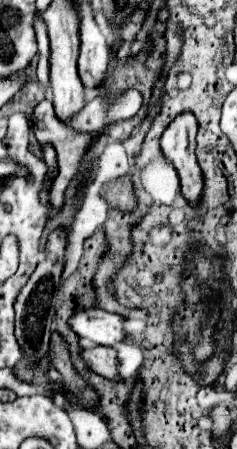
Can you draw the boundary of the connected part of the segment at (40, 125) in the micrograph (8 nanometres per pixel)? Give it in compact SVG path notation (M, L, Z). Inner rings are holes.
M42 100L42 102L34 108L30 120L32 120L32 124L34 124L34 136L36 136L36 140L38 140L40 144L52 142L54 148L56 148L56 156L58 156L58 176L56 176L56 182L52 184L50 198L52 198L54 208L58 210L58 208L62 206L62 198L64 198L64 190L66 190L68 182L70 182L70 180L74 178L74 174L78 172L78 162L80 162L80 158L84 156L84 152L88 150L90 142L92 142L98 134L96 134L96 132L92 132L92 134L72 132L72 128L70 128L68 124L64 124L60 118L56 118L56 112L54 112L54 106L52 106L50 100Z

